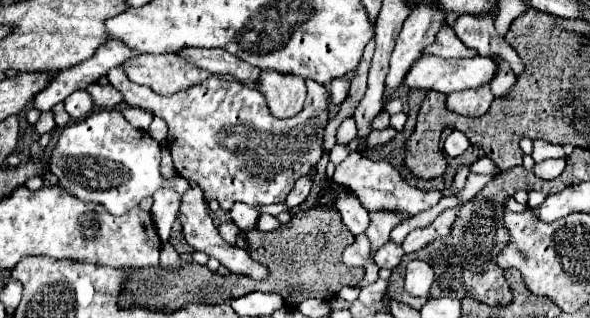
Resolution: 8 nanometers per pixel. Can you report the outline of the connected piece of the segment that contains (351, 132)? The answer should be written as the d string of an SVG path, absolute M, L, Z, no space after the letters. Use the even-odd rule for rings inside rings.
M345 118L345 122L341 122L341 126L337 128L337 144L347 146L351 140L357 138L357 128L355 128L355 120L353 118Z

